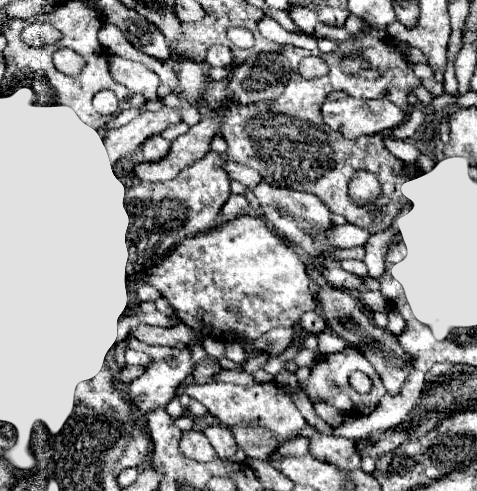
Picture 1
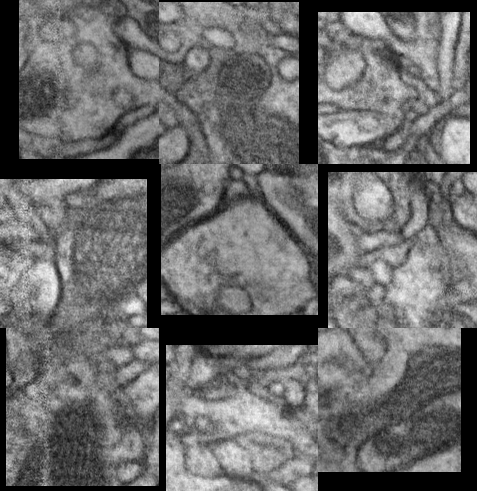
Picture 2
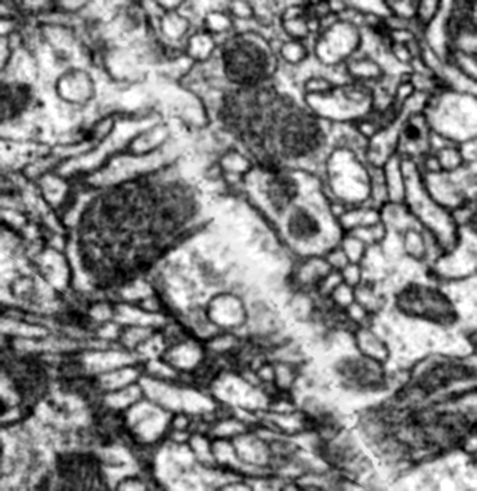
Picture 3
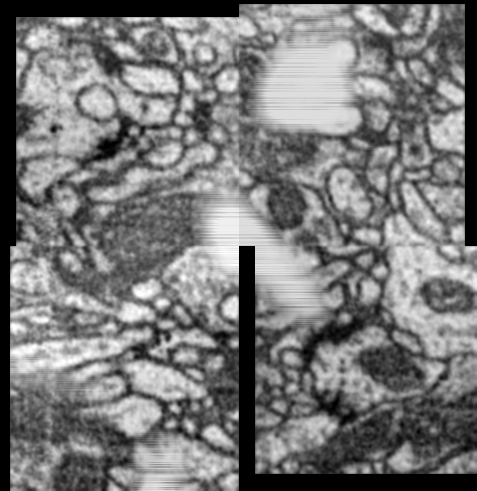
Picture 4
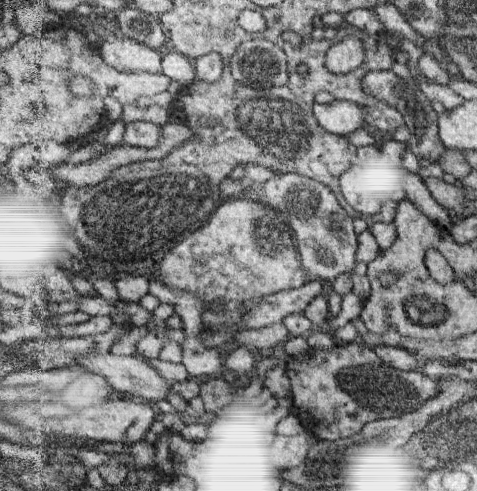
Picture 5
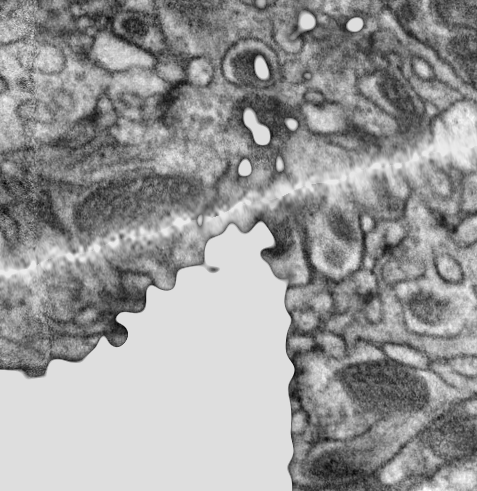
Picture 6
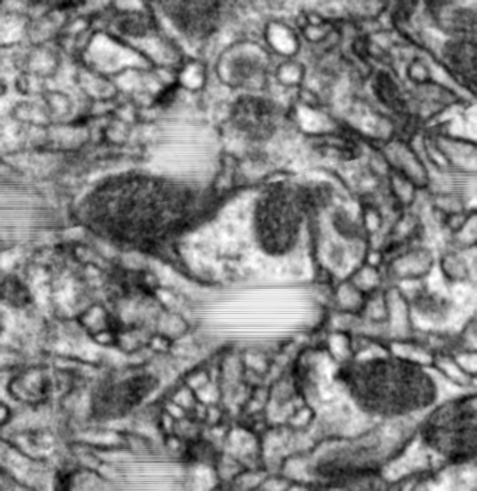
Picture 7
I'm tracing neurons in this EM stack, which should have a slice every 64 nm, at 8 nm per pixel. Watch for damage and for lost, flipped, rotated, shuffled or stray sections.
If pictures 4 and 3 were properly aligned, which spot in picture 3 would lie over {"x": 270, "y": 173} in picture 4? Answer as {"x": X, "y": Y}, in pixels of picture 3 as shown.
{"x": 268, "y": 156}

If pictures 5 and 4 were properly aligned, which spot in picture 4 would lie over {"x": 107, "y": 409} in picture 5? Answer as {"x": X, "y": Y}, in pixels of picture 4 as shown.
{"x": 116, "y": 409}

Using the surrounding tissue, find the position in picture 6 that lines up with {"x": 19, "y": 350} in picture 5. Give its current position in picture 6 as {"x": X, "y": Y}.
{"x": 26, "y": 348}

